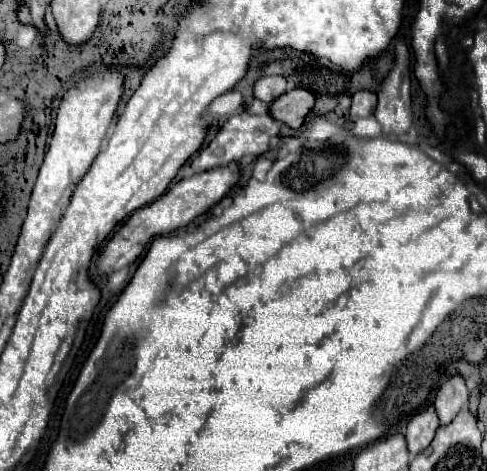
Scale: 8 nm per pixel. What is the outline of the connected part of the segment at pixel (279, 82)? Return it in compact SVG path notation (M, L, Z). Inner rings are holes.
M265 75L261 77L255 87L253 87L253 93L257 99L265 101L265 103L273 103L279 95L285 93L285 77L279 77L279 75Z

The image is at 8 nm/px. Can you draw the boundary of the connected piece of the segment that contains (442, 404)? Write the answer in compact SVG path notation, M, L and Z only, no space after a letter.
M453 375L447 381L441 381L435 395L435 409L439 423L451 423L451 419L461 411L469 401L469 391L461 375Z

